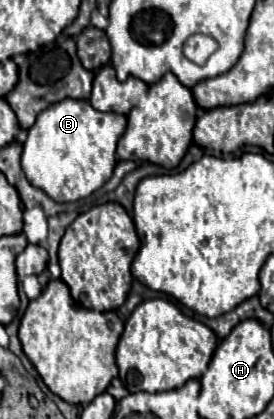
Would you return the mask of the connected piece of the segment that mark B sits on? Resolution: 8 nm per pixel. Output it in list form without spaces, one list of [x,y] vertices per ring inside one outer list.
[[[65,99],[61,103],[55,103],[47,107],[43,113],[39,113],[35,125],[27,131],[27,141],[23,143],[23,155],[21,155],[21,169],[31,181],[31,185],[43,189],[53,201],[59,203],[73,203],[83,197],[89,197],[93,191],[103,187],[117,163],[117,141],[123,135],[123,129],[127,127],[127,117],[117,113],[101,113],[91,107],[89,101],[77,101],[77,99]]]

